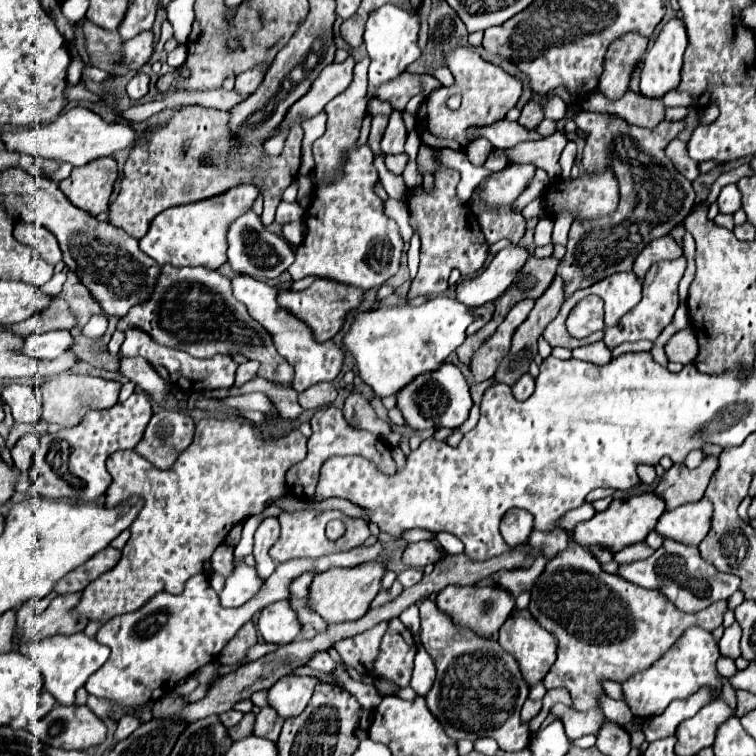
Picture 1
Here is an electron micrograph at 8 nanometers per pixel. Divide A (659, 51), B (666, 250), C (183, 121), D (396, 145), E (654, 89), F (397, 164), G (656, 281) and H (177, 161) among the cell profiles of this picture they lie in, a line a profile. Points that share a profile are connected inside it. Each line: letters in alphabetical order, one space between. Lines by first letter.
A E
B
C H
D
F
G

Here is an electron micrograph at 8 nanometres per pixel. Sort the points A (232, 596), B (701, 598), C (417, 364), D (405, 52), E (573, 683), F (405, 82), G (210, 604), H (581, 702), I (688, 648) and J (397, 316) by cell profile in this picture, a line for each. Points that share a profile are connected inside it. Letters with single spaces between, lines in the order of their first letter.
A
B
C J
D
E H
F
G
I

